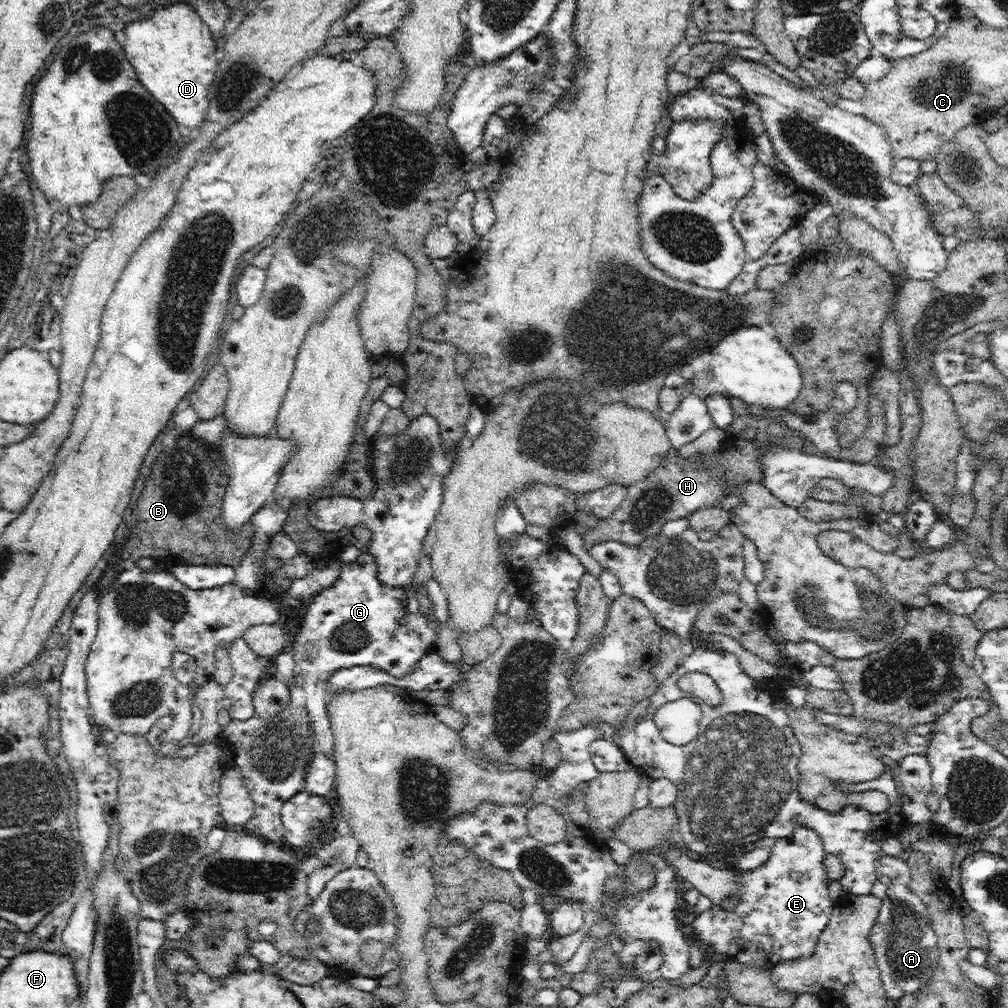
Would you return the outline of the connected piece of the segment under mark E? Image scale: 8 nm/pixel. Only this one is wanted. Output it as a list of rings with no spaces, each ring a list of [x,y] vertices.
[[[797,827],[790,837],[772,841],[768,862],[754,870],[737,871],[741,897],[732,912],[712,905],[698,914],[693,922],[694,938],[728,959],[766,970],[784,960],[810,956],[834,911],[823,864],[826,855],[820,835],[807,827]]]

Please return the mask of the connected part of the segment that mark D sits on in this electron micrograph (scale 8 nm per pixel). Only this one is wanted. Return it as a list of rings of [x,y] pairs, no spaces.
[[[176,2],[154,10],[150,16],[142,20],[129,22],[124,32],[123,49],[126,58],[134,67],[142,85],[148,89],[153,98],[164,104],[178,124],[186,128],[200,126],[208,112],[209,88],[220,62],[216,59],[216,39],[212,37],[208,27],[202,24],[196,10],[186,2]]]

